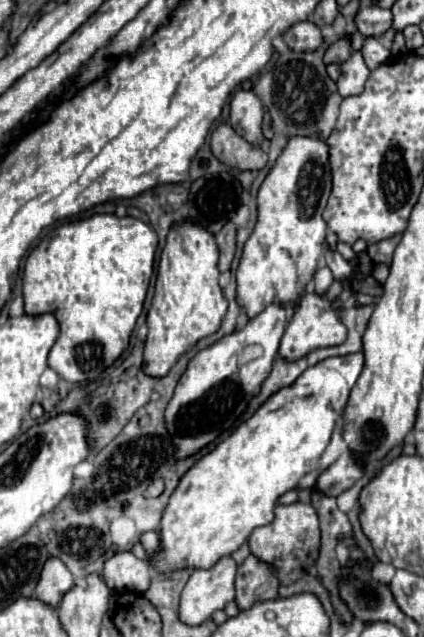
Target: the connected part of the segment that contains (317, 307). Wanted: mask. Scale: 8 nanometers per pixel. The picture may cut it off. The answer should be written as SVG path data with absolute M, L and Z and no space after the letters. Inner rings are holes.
M310 291L298 301L298 305L296 305L292 317L290 317L290 323L284 331L284 337L280 341L278 355L288 359L288 361L294 361L294 359L300 359L300 357L308 355L314 349L340 345L344 339L346 339L346 327L340 323L338 311L334 311L330 307L330 301L326 301L320 295L316 295L314 291Z

